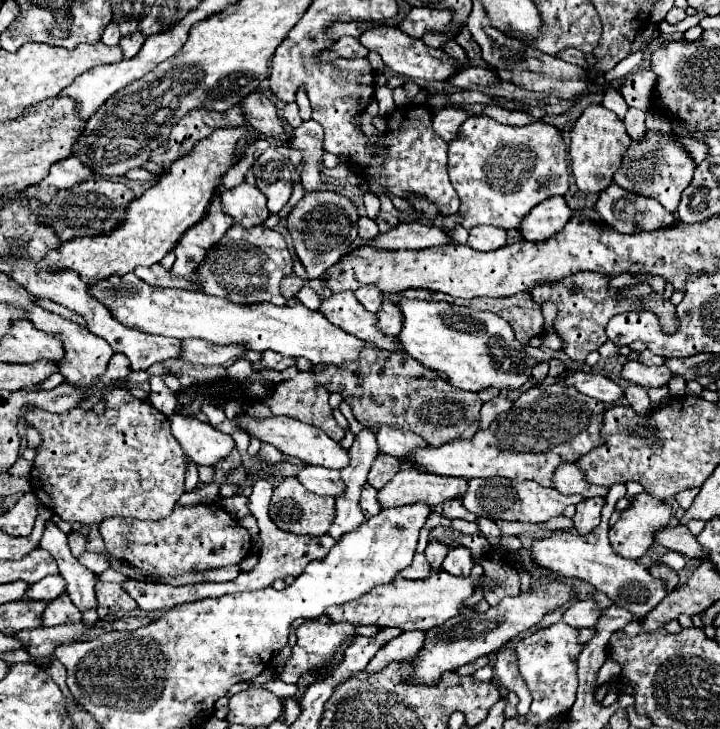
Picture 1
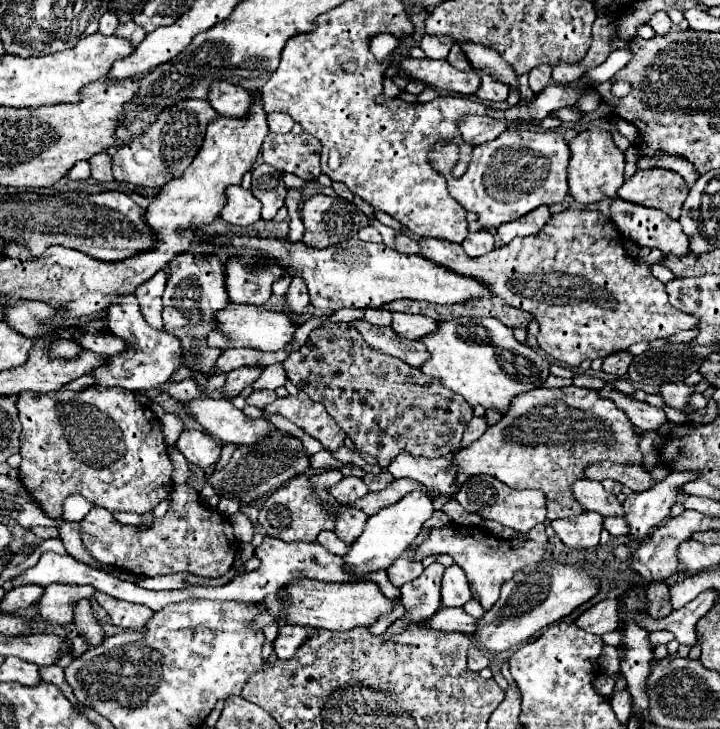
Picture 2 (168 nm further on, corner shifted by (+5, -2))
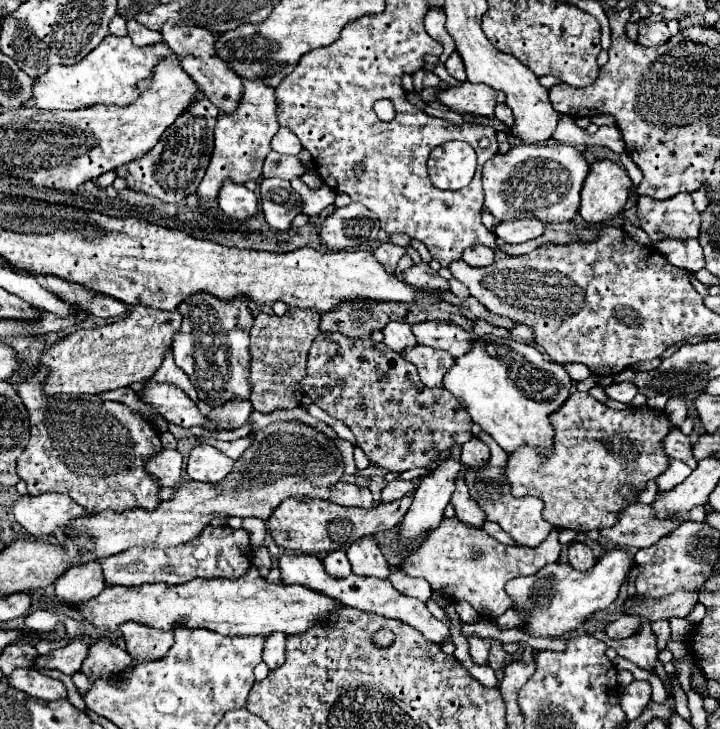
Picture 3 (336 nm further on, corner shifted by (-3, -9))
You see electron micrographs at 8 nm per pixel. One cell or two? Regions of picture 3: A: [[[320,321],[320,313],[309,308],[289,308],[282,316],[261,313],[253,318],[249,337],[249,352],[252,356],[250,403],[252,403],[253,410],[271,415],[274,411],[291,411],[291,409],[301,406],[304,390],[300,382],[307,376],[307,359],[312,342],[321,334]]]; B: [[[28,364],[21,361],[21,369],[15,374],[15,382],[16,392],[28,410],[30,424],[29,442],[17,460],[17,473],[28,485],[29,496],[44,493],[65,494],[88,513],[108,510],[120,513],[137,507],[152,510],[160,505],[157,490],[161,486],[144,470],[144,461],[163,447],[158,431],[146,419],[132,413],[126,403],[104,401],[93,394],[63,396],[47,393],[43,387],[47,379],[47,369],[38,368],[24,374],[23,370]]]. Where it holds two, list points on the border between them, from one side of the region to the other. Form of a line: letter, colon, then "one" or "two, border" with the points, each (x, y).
A: one
B: one

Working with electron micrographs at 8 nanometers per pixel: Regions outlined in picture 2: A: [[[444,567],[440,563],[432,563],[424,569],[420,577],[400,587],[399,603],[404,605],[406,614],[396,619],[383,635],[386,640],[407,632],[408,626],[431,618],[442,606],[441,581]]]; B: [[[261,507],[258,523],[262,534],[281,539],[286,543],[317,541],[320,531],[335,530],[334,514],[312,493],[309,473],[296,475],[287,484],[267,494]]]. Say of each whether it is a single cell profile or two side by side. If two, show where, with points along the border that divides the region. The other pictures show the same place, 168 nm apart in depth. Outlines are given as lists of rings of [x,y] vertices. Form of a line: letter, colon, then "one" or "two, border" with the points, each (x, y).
A: one
B: one

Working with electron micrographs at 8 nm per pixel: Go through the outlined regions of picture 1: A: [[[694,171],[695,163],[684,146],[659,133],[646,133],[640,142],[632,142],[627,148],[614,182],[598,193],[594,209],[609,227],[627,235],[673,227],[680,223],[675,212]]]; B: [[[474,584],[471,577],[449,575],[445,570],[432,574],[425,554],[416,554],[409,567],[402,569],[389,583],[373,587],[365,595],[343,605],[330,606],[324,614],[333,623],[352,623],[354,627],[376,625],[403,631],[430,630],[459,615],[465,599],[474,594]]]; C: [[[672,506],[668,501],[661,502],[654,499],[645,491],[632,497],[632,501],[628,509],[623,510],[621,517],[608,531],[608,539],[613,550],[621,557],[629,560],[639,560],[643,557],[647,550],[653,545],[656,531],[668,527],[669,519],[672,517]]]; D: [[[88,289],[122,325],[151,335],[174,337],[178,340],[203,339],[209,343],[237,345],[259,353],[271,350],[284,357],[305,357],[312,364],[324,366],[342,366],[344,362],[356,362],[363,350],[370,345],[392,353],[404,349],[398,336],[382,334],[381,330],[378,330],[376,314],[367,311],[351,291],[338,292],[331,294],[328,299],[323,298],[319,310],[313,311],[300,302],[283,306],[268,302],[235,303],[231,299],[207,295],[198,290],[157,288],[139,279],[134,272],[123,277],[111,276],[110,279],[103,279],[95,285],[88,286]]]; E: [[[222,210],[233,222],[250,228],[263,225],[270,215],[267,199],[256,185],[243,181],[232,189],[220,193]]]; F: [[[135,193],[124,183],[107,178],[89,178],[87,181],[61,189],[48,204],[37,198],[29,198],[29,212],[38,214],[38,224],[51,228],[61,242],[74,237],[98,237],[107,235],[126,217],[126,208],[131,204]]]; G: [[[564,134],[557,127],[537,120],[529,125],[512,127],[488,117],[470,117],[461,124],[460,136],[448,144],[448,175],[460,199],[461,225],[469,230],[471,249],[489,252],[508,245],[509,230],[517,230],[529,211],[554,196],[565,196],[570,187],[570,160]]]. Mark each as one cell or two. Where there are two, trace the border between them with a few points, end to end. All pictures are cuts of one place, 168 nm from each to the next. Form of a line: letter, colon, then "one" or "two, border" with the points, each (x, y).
A: two, border (613, 182), (630, 192), (656, 199), (667, 210), (674, 213)
B: two, border (399, 574), (402, 578), (411, 579), (423, 578), (428, 574), (432, 574)
C: one
D: two, border (318, 311), (337, 326), (371, 344)
E: one
F: one
G: two, border (470, 230), (473, 226), (490, 224), (504, 228), (507, 231)

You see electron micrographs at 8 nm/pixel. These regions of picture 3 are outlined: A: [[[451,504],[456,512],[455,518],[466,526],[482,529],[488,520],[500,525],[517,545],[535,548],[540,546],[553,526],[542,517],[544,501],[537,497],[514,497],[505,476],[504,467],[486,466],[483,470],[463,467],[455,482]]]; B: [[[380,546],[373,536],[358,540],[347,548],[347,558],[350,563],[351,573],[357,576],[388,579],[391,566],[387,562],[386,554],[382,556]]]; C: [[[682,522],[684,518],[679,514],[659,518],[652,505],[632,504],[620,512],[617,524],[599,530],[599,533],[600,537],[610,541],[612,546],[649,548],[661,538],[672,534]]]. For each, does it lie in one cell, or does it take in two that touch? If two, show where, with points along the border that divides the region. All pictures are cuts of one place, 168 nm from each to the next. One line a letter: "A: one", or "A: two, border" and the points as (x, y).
A: two, border (468, 469), (463, 475), (463, 481), (467, 486), (469, 495), (483, 510), (487, 520)
B: one
C: one

